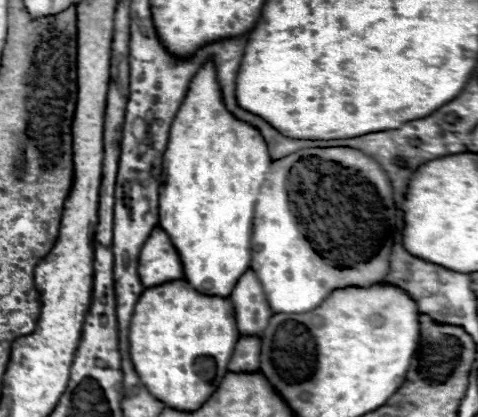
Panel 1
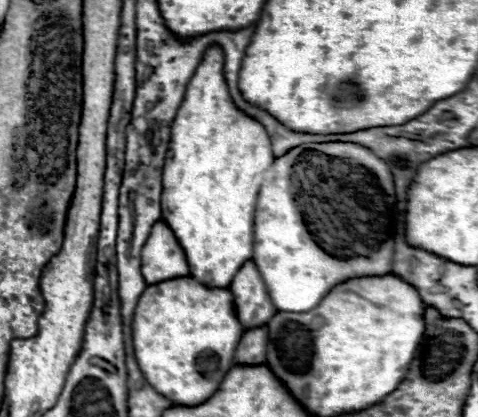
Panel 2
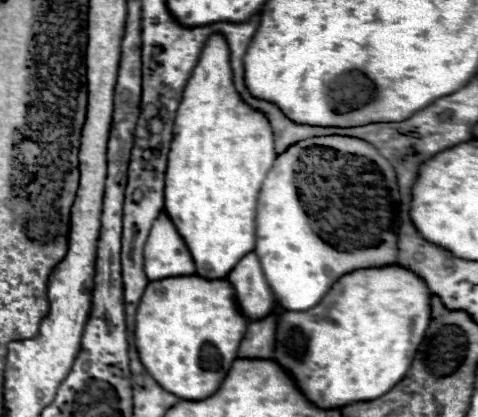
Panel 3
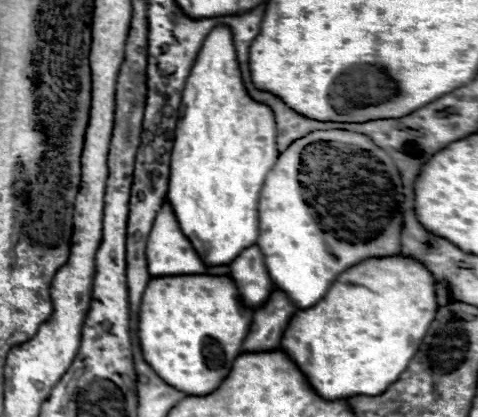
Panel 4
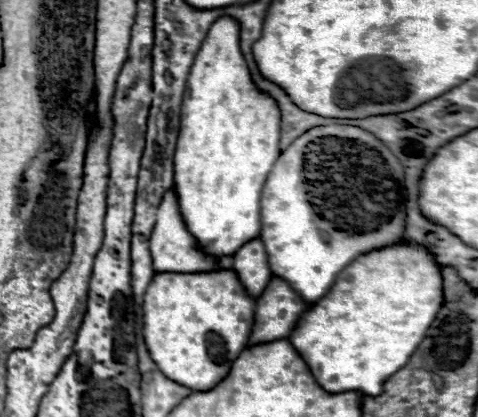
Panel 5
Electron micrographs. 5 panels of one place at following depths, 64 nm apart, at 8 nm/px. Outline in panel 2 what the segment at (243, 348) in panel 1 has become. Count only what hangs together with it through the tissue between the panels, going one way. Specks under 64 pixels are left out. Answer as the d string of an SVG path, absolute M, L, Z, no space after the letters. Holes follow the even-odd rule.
M268 326L250 328L244 332L240 340L240 348L236 348L238 364L262 364L266 362L266 346L268 346Z

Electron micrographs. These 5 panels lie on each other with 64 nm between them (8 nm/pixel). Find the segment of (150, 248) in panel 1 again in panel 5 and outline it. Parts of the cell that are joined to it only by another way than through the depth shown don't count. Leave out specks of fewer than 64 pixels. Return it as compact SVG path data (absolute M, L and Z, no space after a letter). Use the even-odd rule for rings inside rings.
M170 188L164 194L164 200L160 202L160 208L156 214L156 228L152 234L152 262L154 262L156 272L210 272L210 270L218 270L218 268L232 268L234 256L212 258L198 248L198 240L188 232L188 228L182 220L178 196L176 196L174 188Z

